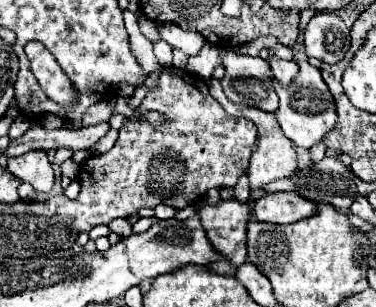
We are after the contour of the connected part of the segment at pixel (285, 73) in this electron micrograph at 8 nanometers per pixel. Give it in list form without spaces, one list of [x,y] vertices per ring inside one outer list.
[[[269,50],[269,66],[271,66],[271,70],[273,70],[273,76],[275,76],[283,86],[289,86],[289,84],[291,84],[291,78],[299,72],[299,68],[295,66],[295,62],[281,60],[279,56],[275,56],[273,50]]]

